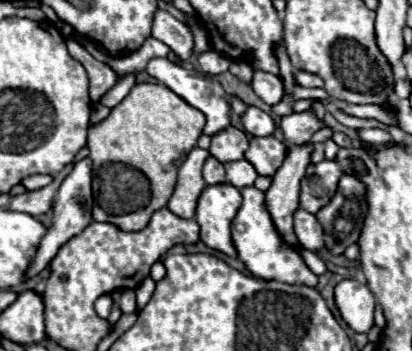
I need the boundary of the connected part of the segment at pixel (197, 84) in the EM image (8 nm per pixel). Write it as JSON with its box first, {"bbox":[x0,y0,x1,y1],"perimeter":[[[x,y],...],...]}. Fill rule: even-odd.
{"bbox":[147,58,229,136],"perimeter":[[[153,58],[149,60],[147,64],[147,74],[153,76],[155,80],[159,80],[161,84],[165,84],[167,88],[171,88],[177,96],[181,96],[187,104],[191,104],[193,108],[201,110],[207,118],[207,124],[203,128],[203,134],[207,136],[215,136],[219,134],[223,128],[229,126],[229,102],[227,102],[227,94],[223,90],[223,86],[215,80],[215,78],[209,78],[209,76],[201,76],[197,74],[195,70],[187,70],[179,64],[173,64],[171,60],[167,58]]]}

